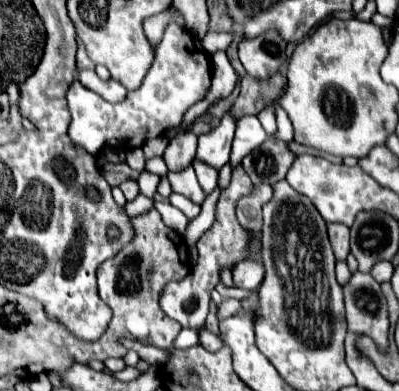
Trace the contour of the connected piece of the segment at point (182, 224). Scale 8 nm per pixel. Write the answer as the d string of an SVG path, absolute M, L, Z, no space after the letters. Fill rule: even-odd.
M167 200L155 202L155 208L157 208L157 212L161 214L163 222L165 222L171 230L175 230L175 232L179 232L179 234L185 232L185 228L187 228L187 218L185 218L177 208L173 208Z

